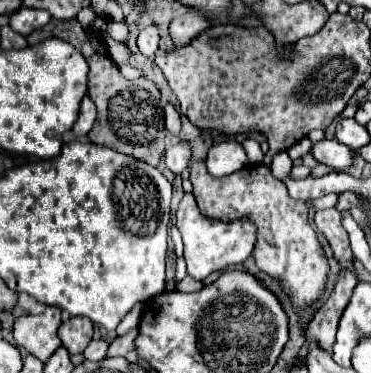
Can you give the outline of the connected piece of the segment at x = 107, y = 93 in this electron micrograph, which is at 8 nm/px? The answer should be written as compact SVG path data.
M51 20L45 28L35 30L31 36L27 36L29 44L37 44L49 36L57 36L71 46L75 46L83 58L89 64L89 96L97 106L97 120L91 132L87 134L89 142L107 146L111 150L129 154L137 160L143 160L151 166L157 166L163 152L165 152L165 122L163 122L163 110L159 108L159 90L149 80L125 80L115 62L109 58L103 38L97 36L91 30L83 30L77 20L63 22L63 20Z

